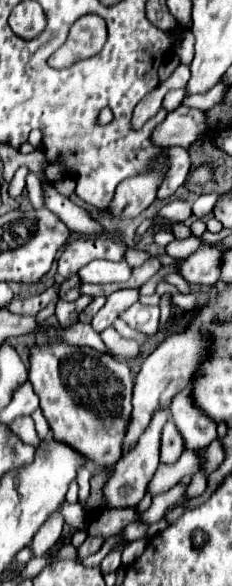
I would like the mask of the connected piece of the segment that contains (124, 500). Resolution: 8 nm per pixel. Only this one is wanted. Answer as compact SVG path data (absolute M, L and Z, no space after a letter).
M158 411L158 419L154 419L154 427L150 427L150 431L146 431L146 435L142 435L142 439L138 441L138 447L134 447L134 451L124 455L114 465L114 471L112 471L112 475L108 477L108 481L102 489L102 499L104 499L108 509L134 507L142 501L142 497L146 493L146 487L148 487L154 471L160 465L160 461L158 461L158 441L160 441L160 433L162 433L162 427L168 421L168 417L170 417L168 411Z

